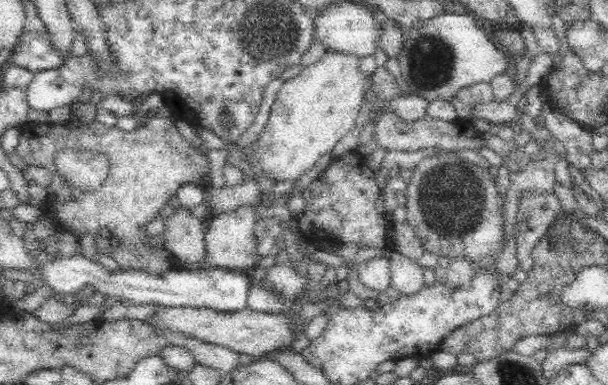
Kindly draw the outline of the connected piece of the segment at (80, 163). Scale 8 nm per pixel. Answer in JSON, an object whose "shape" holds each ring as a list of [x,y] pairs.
{"shape":[[[65,149],[57,153],[55,166],[61,177],[71,186],[82,190],[97,189],[106,178],[108,159],[101,153],[93,153],[88,149],[73,151]]]}

